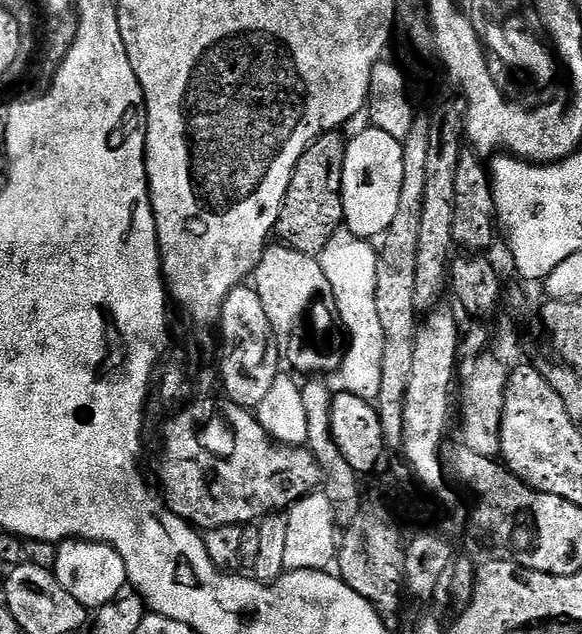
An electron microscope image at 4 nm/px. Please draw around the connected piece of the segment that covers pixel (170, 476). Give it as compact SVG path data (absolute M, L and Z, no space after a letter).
M227 397L198 399L173 414L176 416L164 427L164 444L160 447L159 490L175 515L197 529L208 531L226 525L256 525L267 515L283 512L321 486L319 463L307 446L285 446L276 442L249 408L240 407Z

